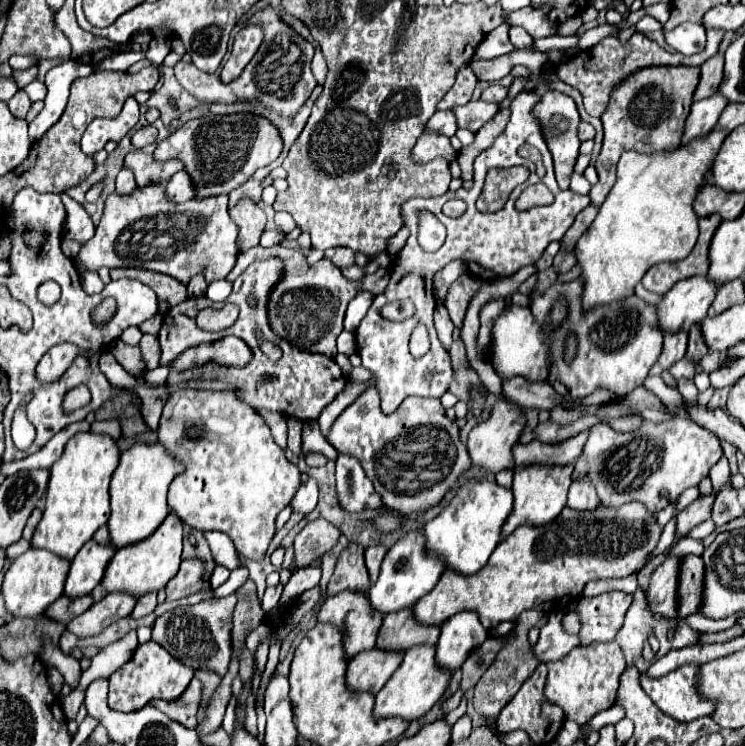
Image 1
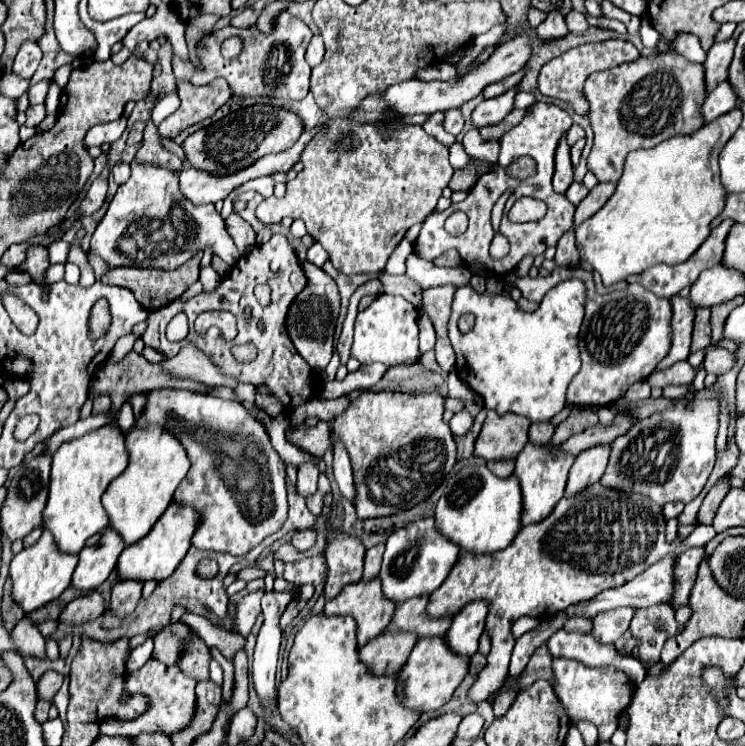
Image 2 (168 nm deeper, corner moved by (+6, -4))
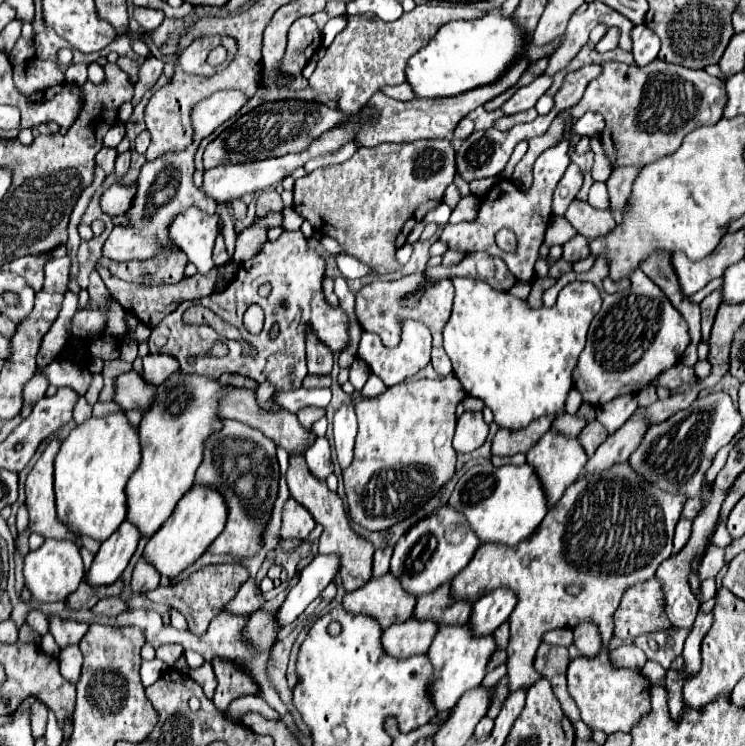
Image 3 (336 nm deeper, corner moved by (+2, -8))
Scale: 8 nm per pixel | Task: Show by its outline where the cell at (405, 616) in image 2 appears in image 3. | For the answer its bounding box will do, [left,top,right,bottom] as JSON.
[414,583,472,625]

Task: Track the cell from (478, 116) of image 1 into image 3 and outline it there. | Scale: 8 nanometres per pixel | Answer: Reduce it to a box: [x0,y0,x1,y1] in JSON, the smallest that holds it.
[502,75,552,115]

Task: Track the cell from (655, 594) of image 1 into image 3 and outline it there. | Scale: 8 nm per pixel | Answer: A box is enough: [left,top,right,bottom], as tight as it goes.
[700,545,726,579]

